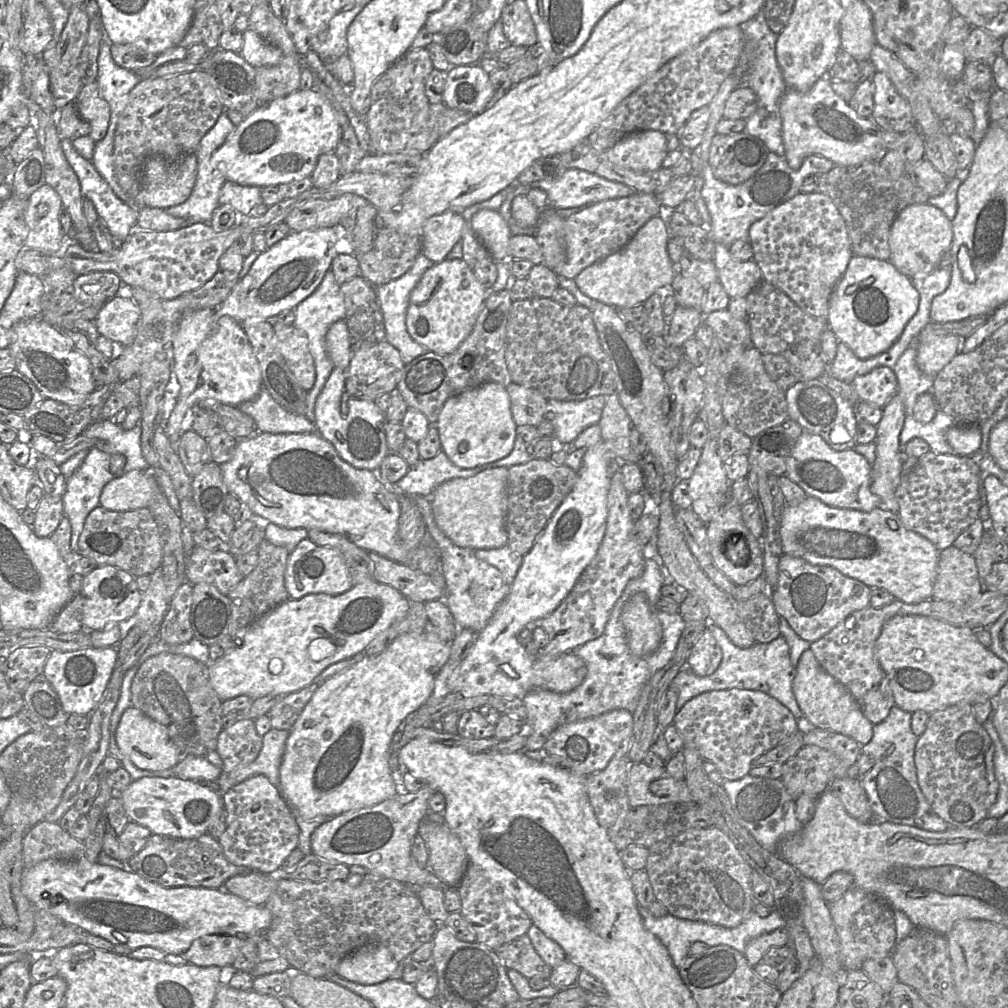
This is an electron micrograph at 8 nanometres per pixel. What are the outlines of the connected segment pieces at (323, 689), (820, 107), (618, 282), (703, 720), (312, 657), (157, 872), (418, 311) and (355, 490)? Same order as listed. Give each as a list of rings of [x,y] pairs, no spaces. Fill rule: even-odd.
[[[425,633],[402,634],[380,654],[365,657],[355,665],[330,677],[320,684],[319,688],[313,694],[312,698],[294,723],[292,729],[289,731],[279,769],[278,788],[285,801],[292,809],[295,818],[300,817],[304,820],[311,820],[317,816],[332,818],[350,810],[374,806],[382,801],[394,798],[402,791],[399,784],[400,782],[395,780],[389,766],[389,749],[391,741],[404,721],[429,700],[434,688],[435,678],[448,661],[450,652],[451,643],[430,640]]]
[[[828,75],[823,76],[807,92],[787,88],[780,100],[785,158],[793,170],[798,170],[810,155],[823,156],[835,165],[854,166],[866,161],[881,161],[886,154],[881,129],[872,120],[872,115],[860,117],[833,91],[831,81]]]
[[[666,213],[652,217],[622,249],[583,269],[575,283],[588,297],[615,308],[643,305],[657,289],[669,288],[677,271],[667,251],[669,238]]]
[[[729,689],[702,693],[689,700],[675,715],[673,725],[685,746],[694,748],[705,761],[713,762],[725,780],[739,780],[754,767],[754,760],[798,731],[791,711],[770,695],[757,690]]]
[[[375,580],[354,585],[350,590],[339,595],[328,595],[323,593],[308,594],[300,599],[289,598],[287,601],[278,605],[267,614],[256,619],[245,630],[242,635],[242,645],[233,649],[227,649],[224,656],[208,664],[210,683],[217,696],[222,700],[229,700],[237,696],[246,695],[253,700],[267,695],[286,696],[297,692],[315,681],[315,679],[332,664],[350,658],[360,653],[366,646],[372,642],[380,633],[387,630],[392,624],[401,620],[408,613],[410,601],[393,587],[376,582]]]
[[[209,833],[198,838],[182,839],[153,835],[145,847],[129,860],[132,872],[163,887],[194,887],[218,889],[233,876],[257,872],[230,863],[218,840]]]
[[[446,258],[435,263],[424,272],[410,294],[407,331],[417,343],[433,353],[453,353],[473,330],[488,292],[463,258]]]
[[[256,432],[248,438],[239,439],[237,441],[233,457],[228,462],[225,462],[219,466],[222,473],[223,482],[226,485],[228,491],[235,495],[243,503],[246,510],[250,511],[250,513],[256,517],[261,517],[262,519],[265,519],[284,528],[304,528],[306,530],[316,529],[320,531],[340,534],[367,552],[377,553],[395,562],[408,565],[411,568],[419,570],[424,574],[433,575],[433,573],[442,572],[442,561],[439,556],[439,552],[425,544],[420,544],[415,548],[407,548],[399,539],[398,527],[399,518],[401,515],[401,505],[399,499],[384,488],[372,470],[356,468],[343,460],[338,455],[333,445],[325,438],[323,438],[318,432],[290,434]]]

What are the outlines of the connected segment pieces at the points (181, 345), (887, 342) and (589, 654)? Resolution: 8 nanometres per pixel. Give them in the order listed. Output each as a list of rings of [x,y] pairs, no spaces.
[[[206,308],[206,309],[195,310],[195,311],[188,312],[182,316],[180,321],[178,322],[176,333],[175,333],[175,336],[173,339],[172,371],[175,374],[175,376],[179,382],[180,392],[179,392],[179,396],[176,401],[176,405],[175,405],[174,409],[172,410],[168,420],[165,423],[165,428],[166,428],[165,432],[166,432],[166,435],[168,436],[169,440],[171,441],[171,443],[177,443],[180,435],[183,432],[186,432],[191,429],[192,423],[194,421],[194,414],[192,413],[192,406],[194,404],[196,404],[198,401],[215,400],[220,403],[225,403],[225,404],[232,405],[232,406],[239,406],[240,404],[242,404],[244,402],[254,399],[263,387],[261,370],[260,370],[258,361],[257,361],[256,356],[253,352],[253,348],[248,340],[248,337],[241,327],[240,322],[235,321],[234,319],[232,319],[228,316],[219,315],[216,312],[216,309]]]
[[[853,255],[830,296],[826,320],[828,328],[839,341],[845,343],[858,358],[867,359],[888,350],[897,341],[908,321],[917,312],[918,305],[919,293],[911,279],[899,272],[889,260]]]
[[[648,551],[648,555],[641,575],[627,583],[621,596],[614,604],[603,633],[598,638],[570,651],[583,659],[586,664],[587,674],[584,681],[568,693],[561,694],[545,689],[535,689],[523,698],[528,715],[525,725],[527,742],[524,750],[542,750],[551,733],[563,724],[597,717],[616,709],[625,709],[633,713],[638,706],[644,686],[653,674],[665,667],[673,657],[682,631],[686,626],[679,613],[655,611],[662,626],[662,641],[655,652],[644,657],[638,657],[631,653],[626,630],[621,619],[624,605],[633,595],[639,592],[644,593],[650,607],[654,609],[662,597],[661,587],[664,584],[673,583],[666,574],[656,551]]]

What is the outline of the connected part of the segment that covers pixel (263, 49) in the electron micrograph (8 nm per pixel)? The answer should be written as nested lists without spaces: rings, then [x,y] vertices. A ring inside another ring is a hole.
[[[252,29],[243,32],[243,48],[240,54],[254,68],[274,66],[283,57],[279,48],[266,42]]]

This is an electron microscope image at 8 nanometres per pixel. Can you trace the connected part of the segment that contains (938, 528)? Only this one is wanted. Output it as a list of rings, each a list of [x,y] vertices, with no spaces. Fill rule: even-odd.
[[[928,451],[913,468],[902,472],[896,489],[898,515],[906,529],[919,533],[942,551],[979,518],[979,485],[982,472],[975,456],[940,454]]]

